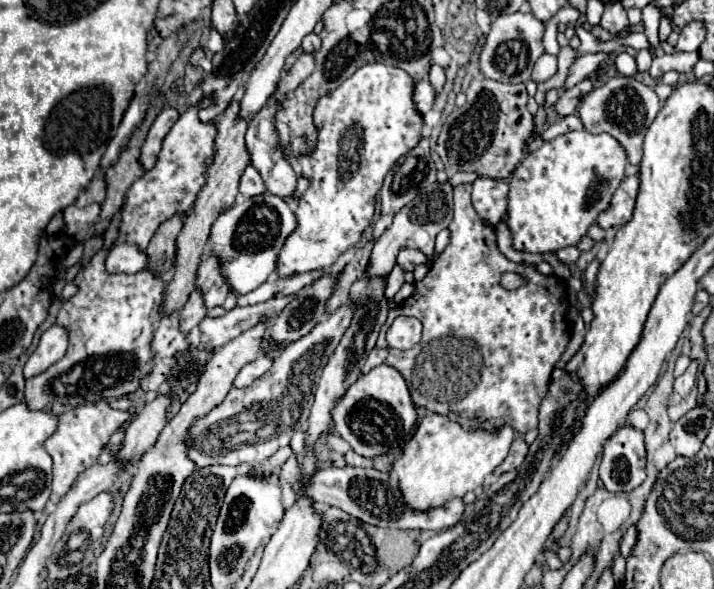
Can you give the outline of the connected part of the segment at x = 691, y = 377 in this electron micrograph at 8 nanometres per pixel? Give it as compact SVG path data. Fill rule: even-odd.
M690 363L690 367L686 369L686 373L680 375L680 377L676 377L676 381L674 381L674 391L676 391L682 399L686 399L688 393L692 391L692 387L694 387L694 383L696 383L696 375L698 375L698 367L696 367L696 363Z

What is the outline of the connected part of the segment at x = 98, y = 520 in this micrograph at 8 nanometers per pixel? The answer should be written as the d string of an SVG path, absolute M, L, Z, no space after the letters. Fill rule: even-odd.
M100 493L92 501L80 505L76 515L68 523L68 529L62 539L68 539L70 533L84 531L84 533L88 533L88 539L92 539L90 549L94 549L94 545L98 545L98 539L102 539L104 525L108 521L108 517L112 515L112 509L114 509L114 499L110 493Z

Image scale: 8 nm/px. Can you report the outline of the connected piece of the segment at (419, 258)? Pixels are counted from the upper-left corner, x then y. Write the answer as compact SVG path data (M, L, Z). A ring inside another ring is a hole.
M400 249L400 253L398 253L398 257L396 257L396 261L406 269L406 271L412 271L416 265L420 265L420 263L426 263L426 255L424 253L420 253L418 249Z

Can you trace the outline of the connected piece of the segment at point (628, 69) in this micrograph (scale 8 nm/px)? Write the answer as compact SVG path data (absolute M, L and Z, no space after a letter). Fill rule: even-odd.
M626 51L616 53L614 63L616 63L616 69L618 69L620 73L624 73L624 75L634 75L634 73L636 73L636 63L634 63L634 57L630 57Z

